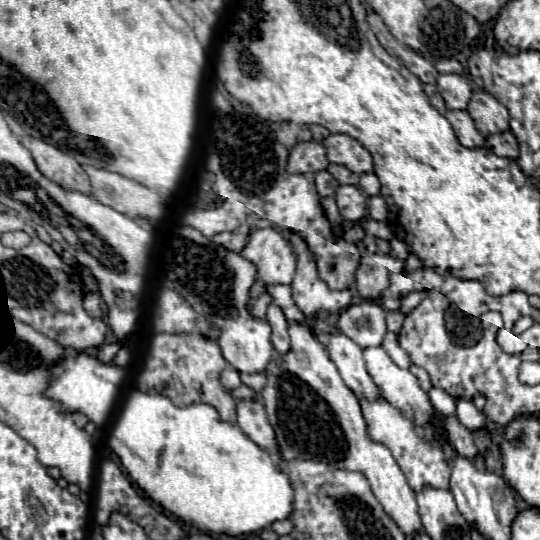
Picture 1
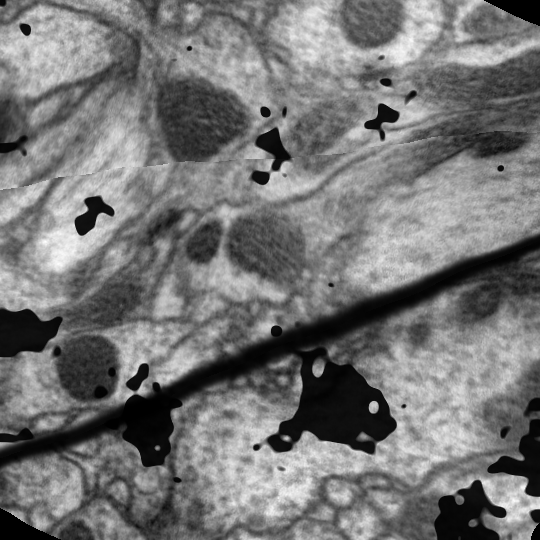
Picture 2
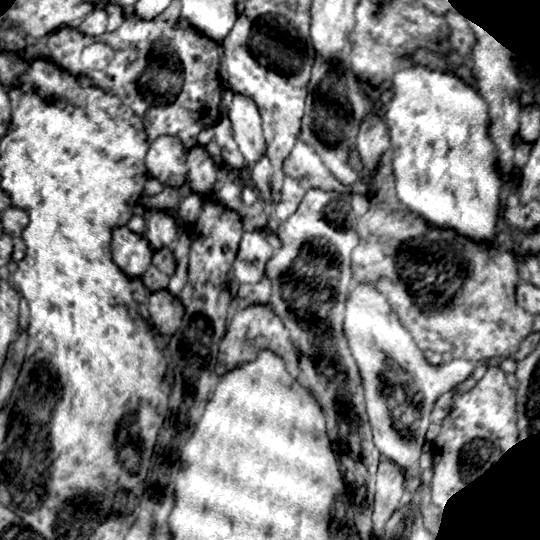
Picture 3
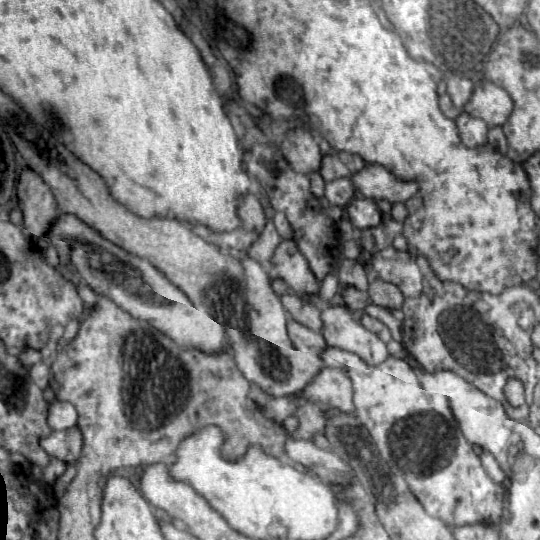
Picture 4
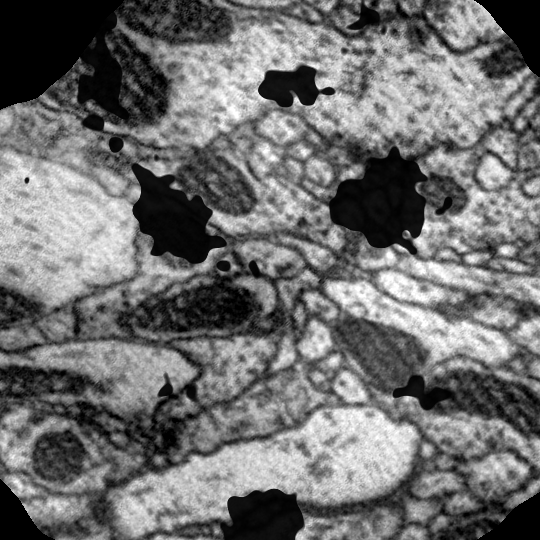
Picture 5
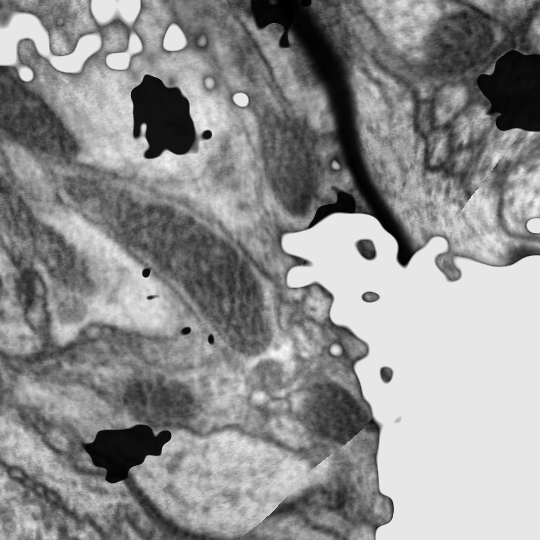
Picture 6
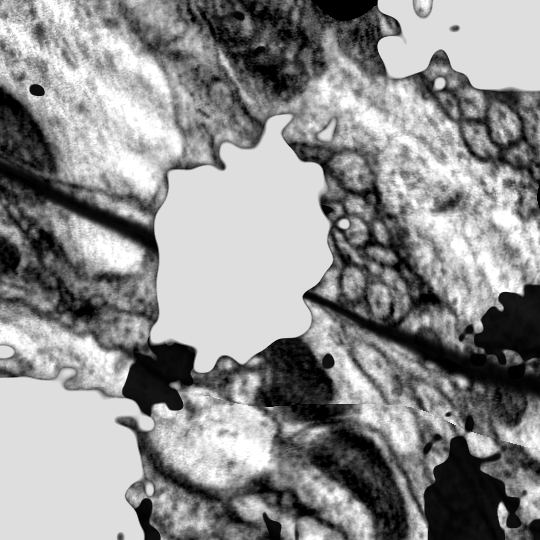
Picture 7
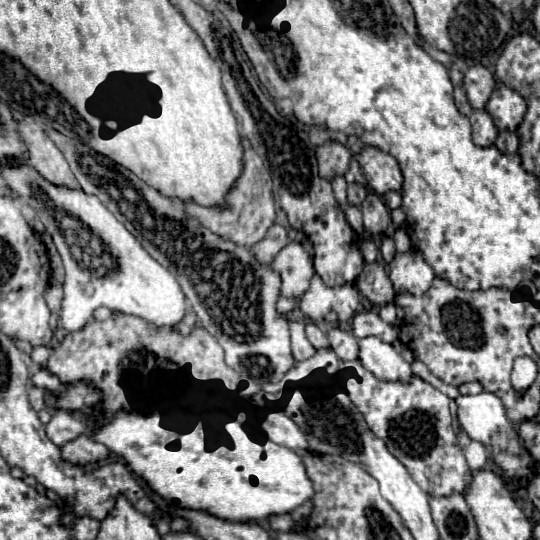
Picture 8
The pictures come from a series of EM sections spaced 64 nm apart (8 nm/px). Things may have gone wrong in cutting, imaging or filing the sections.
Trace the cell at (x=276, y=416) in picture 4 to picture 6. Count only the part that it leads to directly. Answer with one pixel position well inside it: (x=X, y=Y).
(x=340, y=412)

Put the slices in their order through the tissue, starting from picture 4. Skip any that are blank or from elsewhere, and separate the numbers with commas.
4, 2, 3, 8, 6, 1, 5, 7

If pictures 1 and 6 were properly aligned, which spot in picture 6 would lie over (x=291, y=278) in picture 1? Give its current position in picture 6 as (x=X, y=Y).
(x=302, y=295)

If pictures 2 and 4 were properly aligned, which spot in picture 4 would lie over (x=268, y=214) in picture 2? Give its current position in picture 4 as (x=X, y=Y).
(x=196, y=301)

